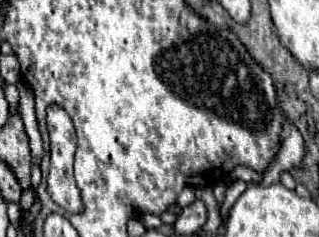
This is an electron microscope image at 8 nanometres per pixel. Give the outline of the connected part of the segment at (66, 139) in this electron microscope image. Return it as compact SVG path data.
M52 104L48 106L48 132L50 132L50 176L48 176L48 192L52 200L62 206L66 212L80 214L82 212L82 196L74 182L72 162L76 150L76 132L72 118L68 112Z

